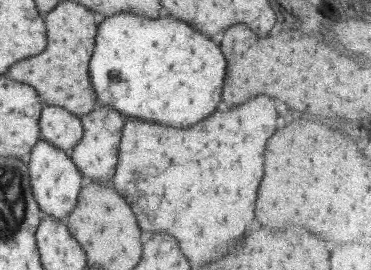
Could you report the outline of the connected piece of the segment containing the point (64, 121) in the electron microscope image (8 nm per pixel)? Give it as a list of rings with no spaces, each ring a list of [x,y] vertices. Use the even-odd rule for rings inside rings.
[[[44,105],[40,114],[39,126],[43,140],[55,144],[59,150],[68,153],[84,137],[81,118],[60,106]]]

